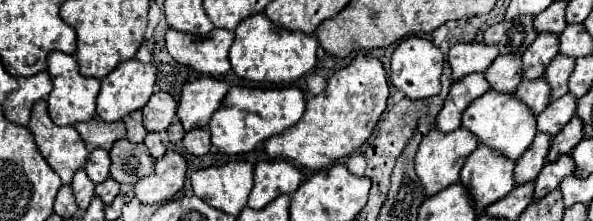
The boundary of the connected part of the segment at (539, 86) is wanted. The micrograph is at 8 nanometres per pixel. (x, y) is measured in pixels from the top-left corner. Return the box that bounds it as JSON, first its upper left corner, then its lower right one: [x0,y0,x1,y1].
[515,76,551,114]

